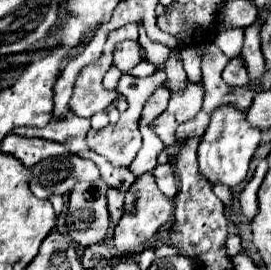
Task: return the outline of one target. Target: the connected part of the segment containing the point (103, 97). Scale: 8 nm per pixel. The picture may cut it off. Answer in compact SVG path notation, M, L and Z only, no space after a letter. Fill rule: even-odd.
M103 53L97 62L85 66L75 82L73 96L69 100L69 110L77 116L91 118L95 112L105 110L115 98L115 90L103 86L103 76L112 66L112 54Z

